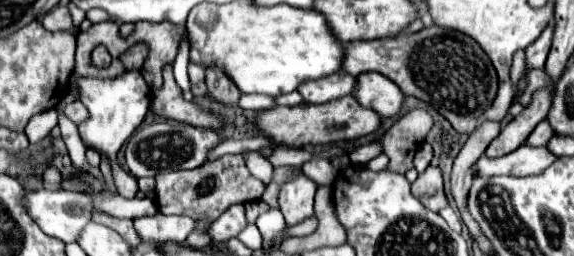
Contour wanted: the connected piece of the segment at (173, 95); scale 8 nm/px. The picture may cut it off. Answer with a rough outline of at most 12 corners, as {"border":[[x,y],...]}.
{"border":[[172,65],[163,70],[149,110],[193,126],[219,128],[221,118],[181,98]]}

